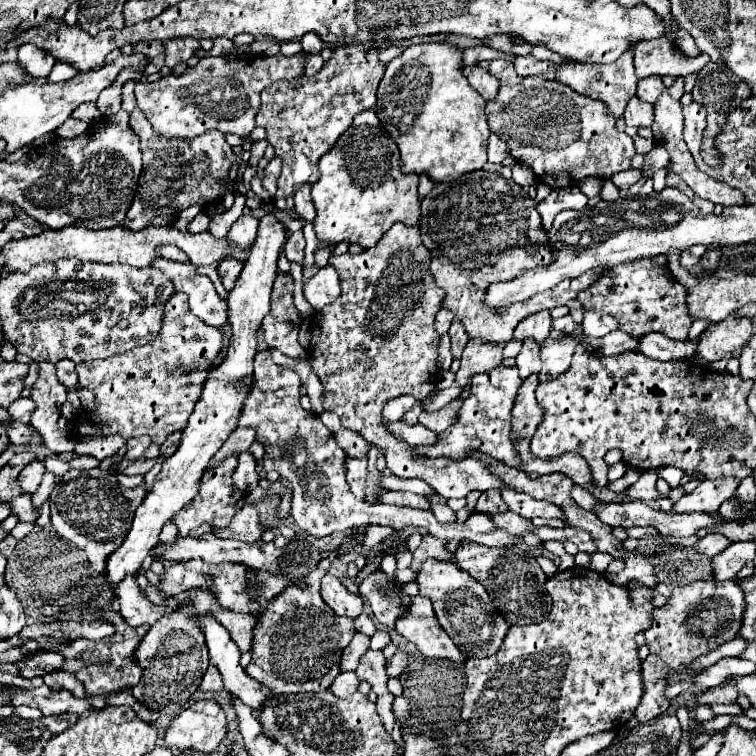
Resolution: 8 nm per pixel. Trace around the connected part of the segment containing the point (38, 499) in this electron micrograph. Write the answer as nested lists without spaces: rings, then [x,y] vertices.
[[[44,473],[44,479],[42,479],[38,491],[32,495],[32,503],[34,503],[34,507],[42,507],[42,503],[50,497],[50,493],[52,493],[52,489],[54,489],[54,485],[56,485],[58,479],[62,479],[62,475]]]

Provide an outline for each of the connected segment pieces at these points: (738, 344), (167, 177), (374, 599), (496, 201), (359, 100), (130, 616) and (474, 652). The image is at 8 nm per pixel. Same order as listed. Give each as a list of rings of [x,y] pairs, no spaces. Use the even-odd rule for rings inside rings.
[[[732,313],[720,323],[710,323],[698,337],[698,357],[708,365],[742,349],[752,335],[752,321]]]
[[[140,109],[130,113],[130,127],[138,133],[142,141],[142,155],[144,167],[140,175],[140,187],[134,197],[134,203],[126,217],[126,227],[132,231],[146,229],[152,225],[154,217],[158,215],[178,215],[180,211],[188,209],[194,203],[212,205],[218,197],[222,199],[224,193],[230,189],[222,187],[220,181],[228,179],[230,167],[234,163],[232,147],[226,143],[224,135],[218,131],[206,131],[196,139],[178,139],[178,137],[162,137],[152,129],[146,115]]]
[[[376,571],[364,579],[360,585],[360,595],[372,607],[378,623],[394,629],[398,617],[406,615],[410,607],[410,597],[404,595],[402,583],[394,575]]]
[[[472,171],[462,175],[454,183],[436,183],[436,187],[428,193],[426,199],[422,199],[422,217],[420,217],[420,231],[426,247],[432,253],[430,271],[436,279],[436,283],[446,291],[444,307],[454,313],[456,319],[460,319],[472,339],[480,337],[490,343],[508,343],[512,339],[514,327],[530,313],[542,311],[542,299],[530,297],[527,301],[517,302],[502,309],[490,309],[484,303],[486,287],[490,283],[498,281],[512,281],[516,275],[522,273],[522,269],[538,267],[538,265],[550,265],[554,259],[554,253],[548,247],[548,237],[542,227],[542,217],[536,211],[534,199],[528,195],[526,187],[504,179],[498,173],[490,171]]]
[[[342,45],[322,71],[314,77],[278,81],[262,91],[262,105],[256,125],[266,127],[268,143],[282,159],[282,175],[274,205],[280,211],[294,213],[294,193],[304,183],[318,181],[318,161],[334,147],[338,137],[350,127],[356,113],[376,105],[376,89],[384,77],[386,63],[378,61],[378,49],[384,45]]]
[[[126,577],[118,589],[118,603],[120,603],[120,615],[122,619],[132,625],[132,627],[140,627],[140,625],[154,625],[158,621],[160,607],[152,605],[140,591],[136,577]]]
[[[428,559],[424,561],[416,583],[420,587],[420,595],[432,601],[442,629],[466,657],[490,657],[500,649],[510,625],[502,619],[498,609],[494,609],[484,585],[480,585],[474,577],[458,569],[454,563]]]

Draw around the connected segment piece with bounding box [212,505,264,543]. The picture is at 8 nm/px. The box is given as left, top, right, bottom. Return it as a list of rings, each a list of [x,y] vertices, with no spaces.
[[[244,505],[232,519],[232,523],[224,529],[212,529],[214,535],[222,539],[236,539],[244,543],[256,543],[264,535],[264,527],[260,523],[258,509],[254,505]]]

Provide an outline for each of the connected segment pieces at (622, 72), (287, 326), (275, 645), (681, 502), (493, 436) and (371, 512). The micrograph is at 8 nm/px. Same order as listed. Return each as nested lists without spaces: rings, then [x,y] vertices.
[[[630,47],[630,51],[626,51],[618,61],[608,63],[608,65],[600,65],[600,63],[578,63],[578,61],[564,63],[564,65],[554,65],[550,61],[539,61],[534,56],[528,55],[528,57],[518,57],[514,61],[514,67],[516,67],[516,73],[522,75],[522,77],[534,76],[544,77],[544,79],[554,79],[554,81],[560,81],[560,83],[572,87],[580,95],[586,95],[586,97],[604,101],[608,113],[614,119],[620,119],[622,113],[624,113],[626,103],[634,97],[636,83],[638,83],[638,77],[634,73],[634,65],[632,65],[632,49],[634,47]]]
[[[278,275],[272,291],[272,309],[262,321],[262,331],[268,347],[282,351],[286,357],[302,359],[306,349],[298,343],[300,317],[292,303],[294,283],[290,275]]]
[[[358,535],[346,539],[334,553],[320,561],[320,565],[308,573],[308,587],[300,589],[296,585],[286,587],[276,599],[268,603],[268,609],[258,617],[254,629],[252,663],[246,673],[272,689],[276,695],[282,693],[318,693],[326,691],[334,677],[340,673],[340,655],[344,647],[352,641],[356,629],[354,621],[338,617],[320,597],[320,577],[328,573],[330,563],[336,555],[346,555],[356,545]]]
[[[704,479],[694,489],[694,493],[684,495],[674,503],[674,511],[676,513],[694,513],[694,511],[714,513],[724,501],[728,501],[736,493],[738,485],[740,485],[740,479],[714,479],[714,481]]]
[[[496,367],[490,373],[478,373],[472,377],[470,397],[464,399],[462,407],[458,409],[458,421],[450,425],[444,433],[440,433],[434,445],[420,445],[414,447],[422,457],[448,457],[448,459],[466,459],[472,451],[480,451],[498,459],[514,469],[520,467],[520,455],[514,449],[510,439],[510,419],[512,419],[512,405],[516,393],[522,385],[516,367]]]
[[[268,351],[258,353],[254,359],[254,385],[250,395],[246,397],[242,415],[238,419],[240,427],[256,427],[256,439],[266,445],[266,455],[262,459],[264,471],[278,471],[294,491],[292,499],[292,519],[296,525],[316,537],[326,537],[332,533],[342,533],[352,527],[366,527],[366,525],[388,525],[392,529],[404,529],[408,525],[432,531],[434,537],[442,539],[466,539],[488,547],[510,547],[518,545],[522,539],[516,535],[498,529],[490,515],[472,513],[466,523],[456,525],[440,525],[434,515],[412,509],[412,507],[398,507],[398,505],[384,505],[374,503],[368,505],[362,499],[356,499],[350,493],[346,483],[346,469],[344,469],[344,451],[336,445],[334,435],[322,425],[320,417],[304,411],[300,405],[300,377],[298,373],[276,365]]]

